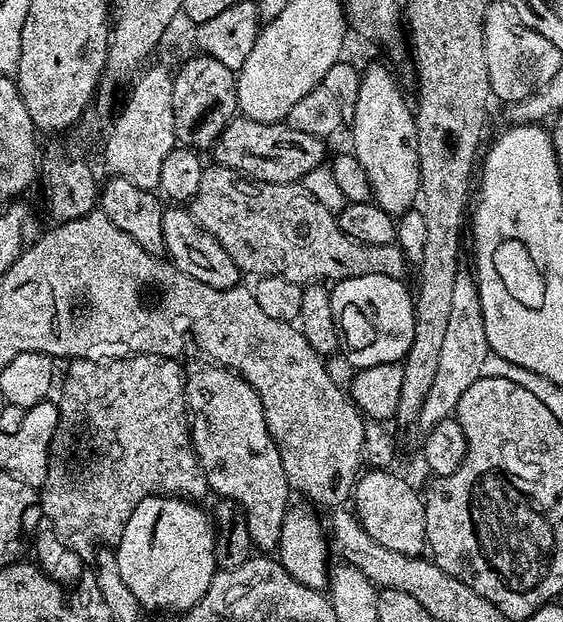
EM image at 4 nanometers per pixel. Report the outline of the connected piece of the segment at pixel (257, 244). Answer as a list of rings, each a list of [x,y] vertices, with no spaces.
[[[209,165],[203,173],[203,181],[199,181],[199,193],[195,193],[191,201],[191,210],[195,221],[199,221],[199,225],[203,225],[203,229],[207,229],[207,233],[211,233],[211,237],[215,237],[219,245],[227,249],[231,261],[235,261],[235,265],[246,276],[274,275],[304,285],[368,275],[404,280],[405,274],[411,268],[410,261],[396,242],[367,245],[347,237],[347,233],[339,229],[336,214],[325,208],[300,182],[259,183],[231,170],[230,167]]]

